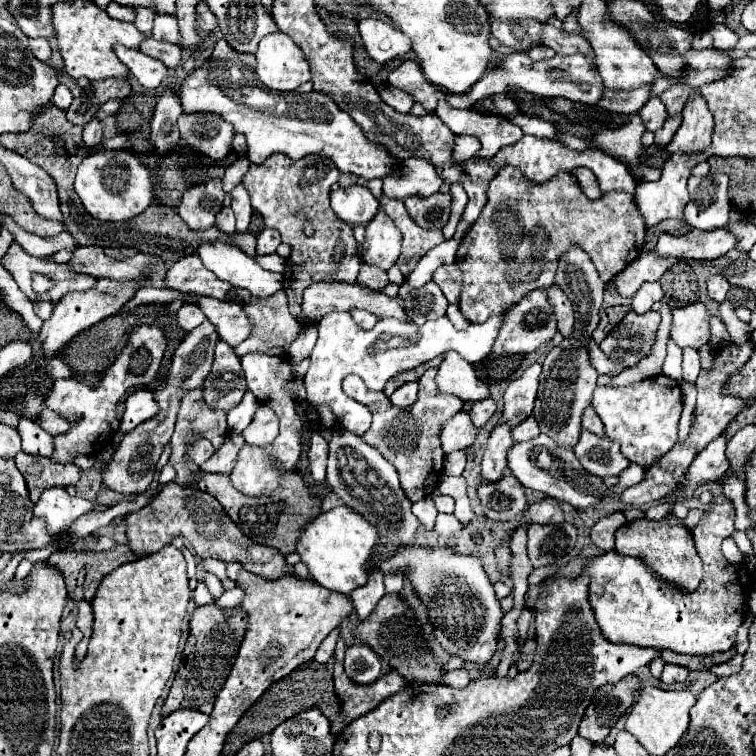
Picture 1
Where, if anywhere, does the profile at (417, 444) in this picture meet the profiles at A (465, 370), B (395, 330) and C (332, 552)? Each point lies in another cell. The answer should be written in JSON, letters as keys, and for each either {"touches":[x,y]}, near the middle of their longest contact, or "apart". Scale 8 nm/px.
{"A":{"touches":[447,392]},"B":{"touches":[356,399]},"C":"apart"}

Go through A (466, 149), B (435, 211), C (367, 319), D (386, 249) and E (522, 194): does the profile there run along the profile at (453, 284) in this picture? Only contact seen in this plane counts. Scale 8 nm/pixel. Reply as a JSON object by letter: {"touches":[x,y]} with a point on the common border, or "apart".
{"A":"apart","B":"apart","C":"apart","D":"apart","E":{"touches":[460,281]}}

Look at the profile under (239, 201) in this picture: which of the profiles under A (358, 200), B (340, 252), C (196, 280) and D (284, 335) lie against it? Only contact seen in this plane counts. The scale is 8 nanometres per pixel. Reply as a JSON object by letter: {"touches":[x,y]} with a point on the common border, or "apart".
{"A":"apart","B":{"touches":[249,196]},"C":"apart","D":"apart"}

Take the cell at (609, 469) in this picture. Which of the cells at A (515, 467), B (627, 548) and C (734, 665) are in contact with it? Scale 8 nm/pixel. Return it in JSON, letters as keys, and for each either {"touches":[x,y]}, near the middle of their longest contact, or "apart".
{"A":{"touches":[583,466]},"B":"apart","C":"apart"}

